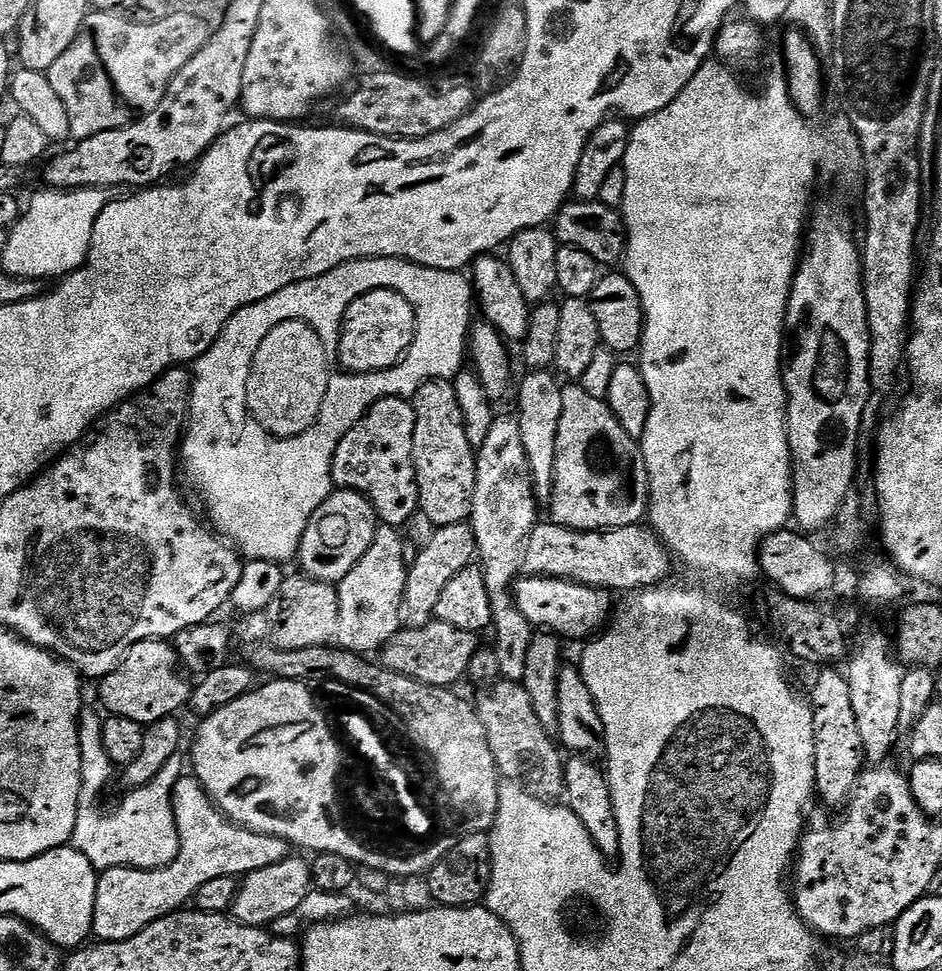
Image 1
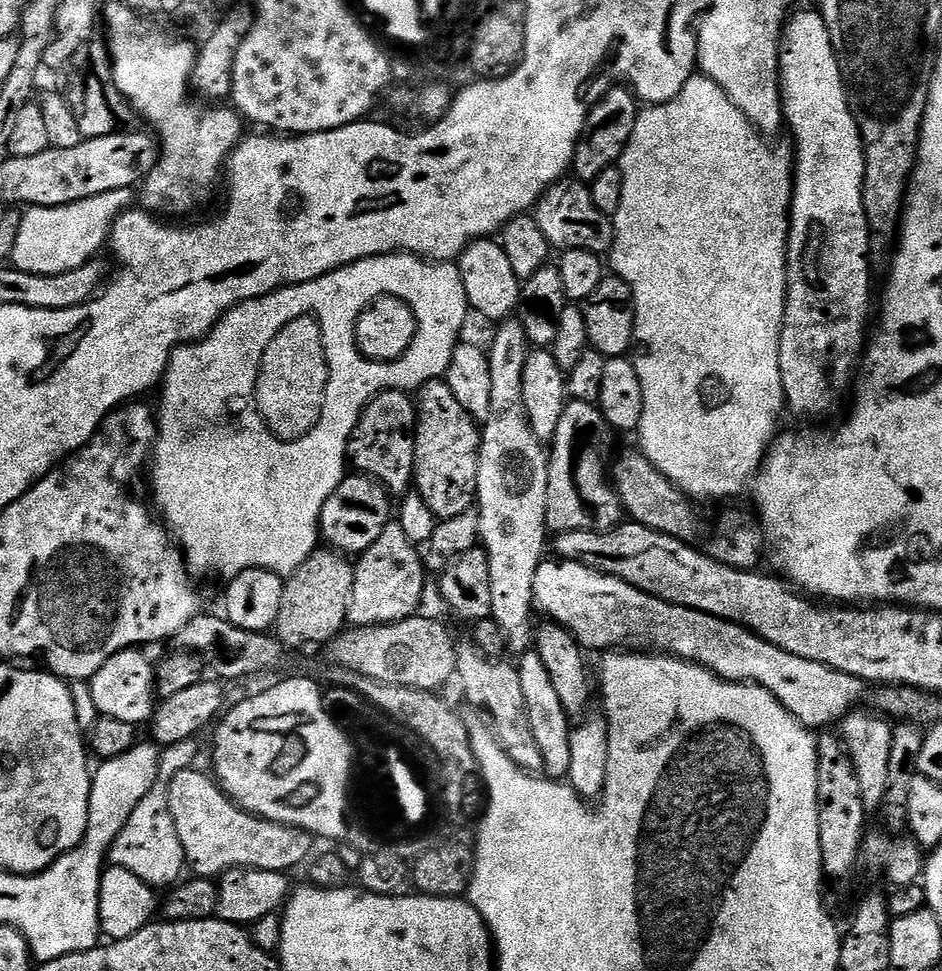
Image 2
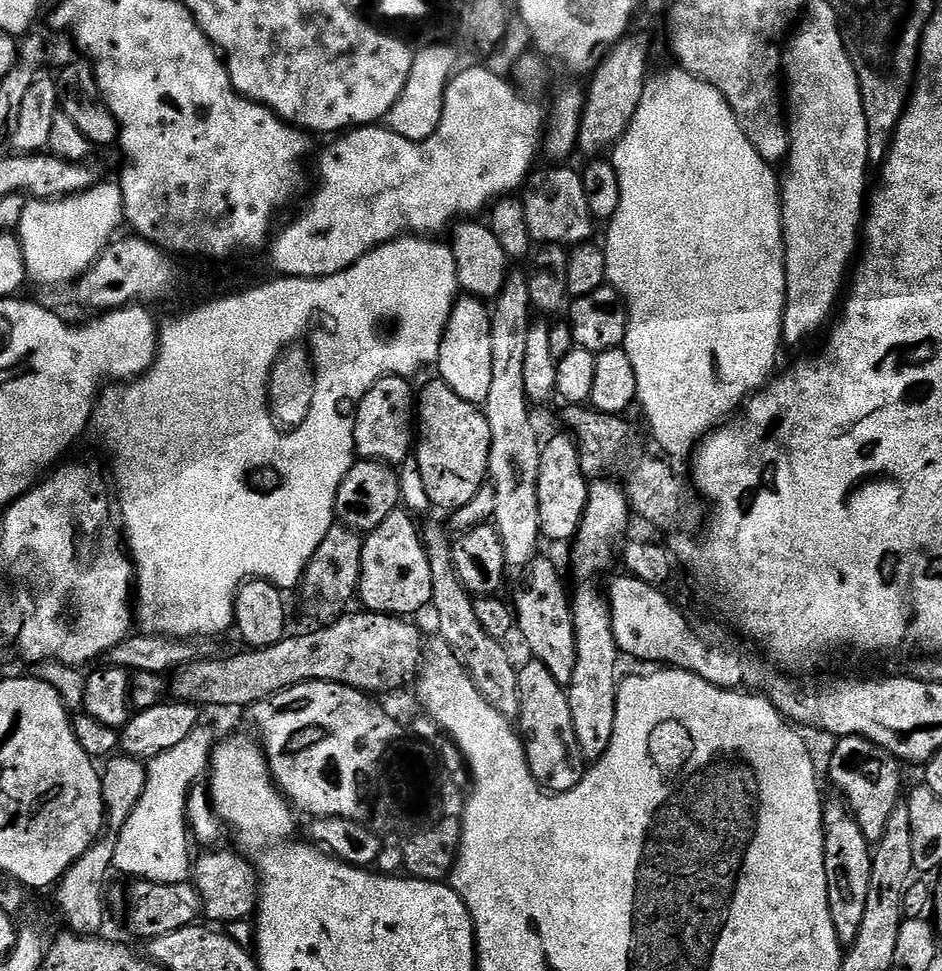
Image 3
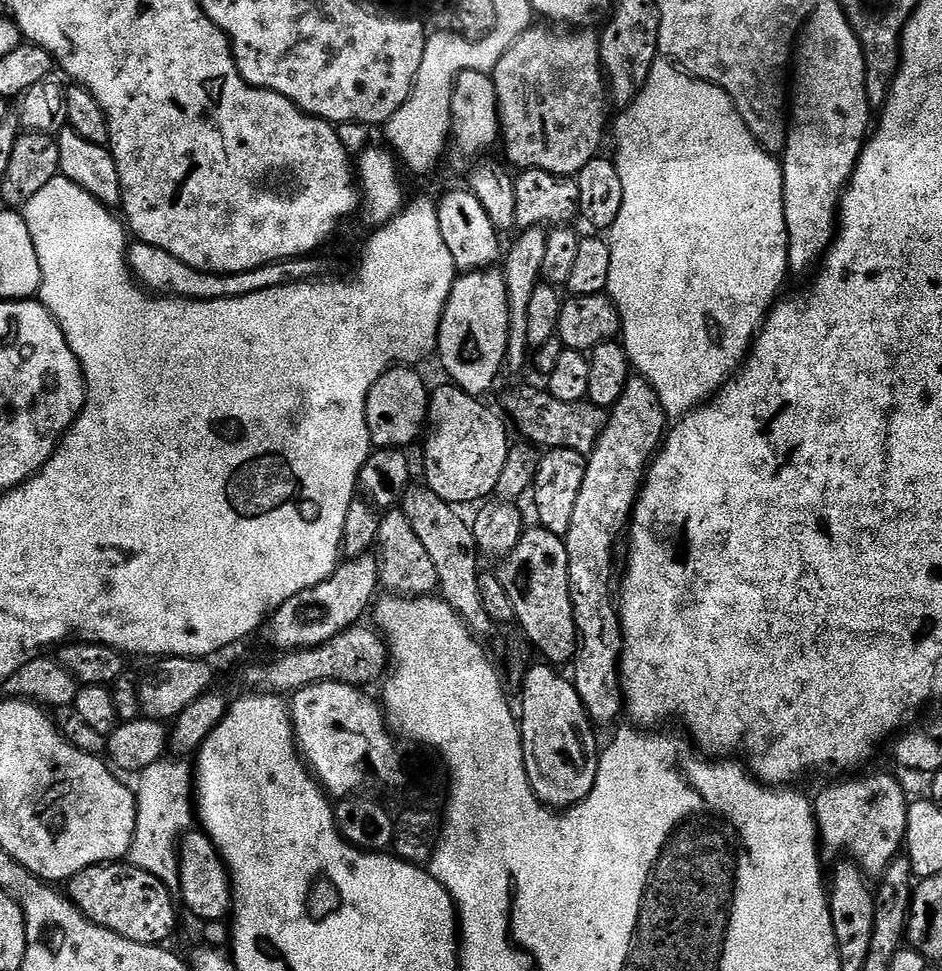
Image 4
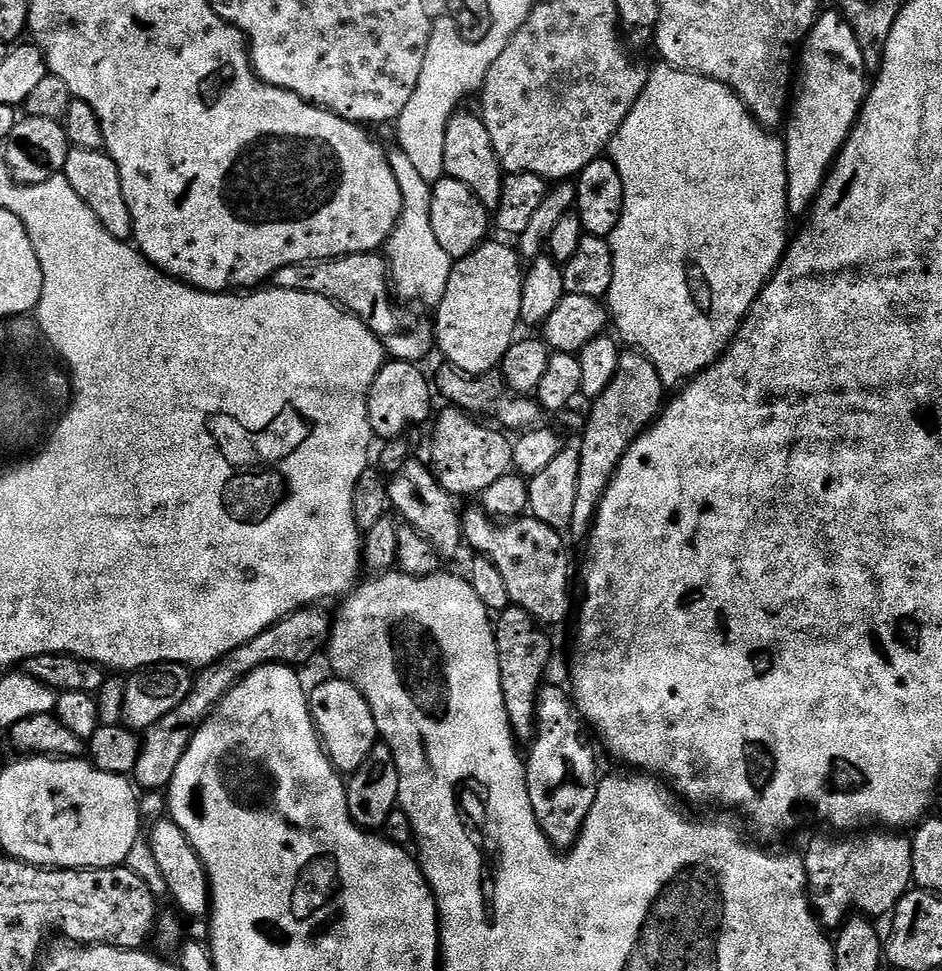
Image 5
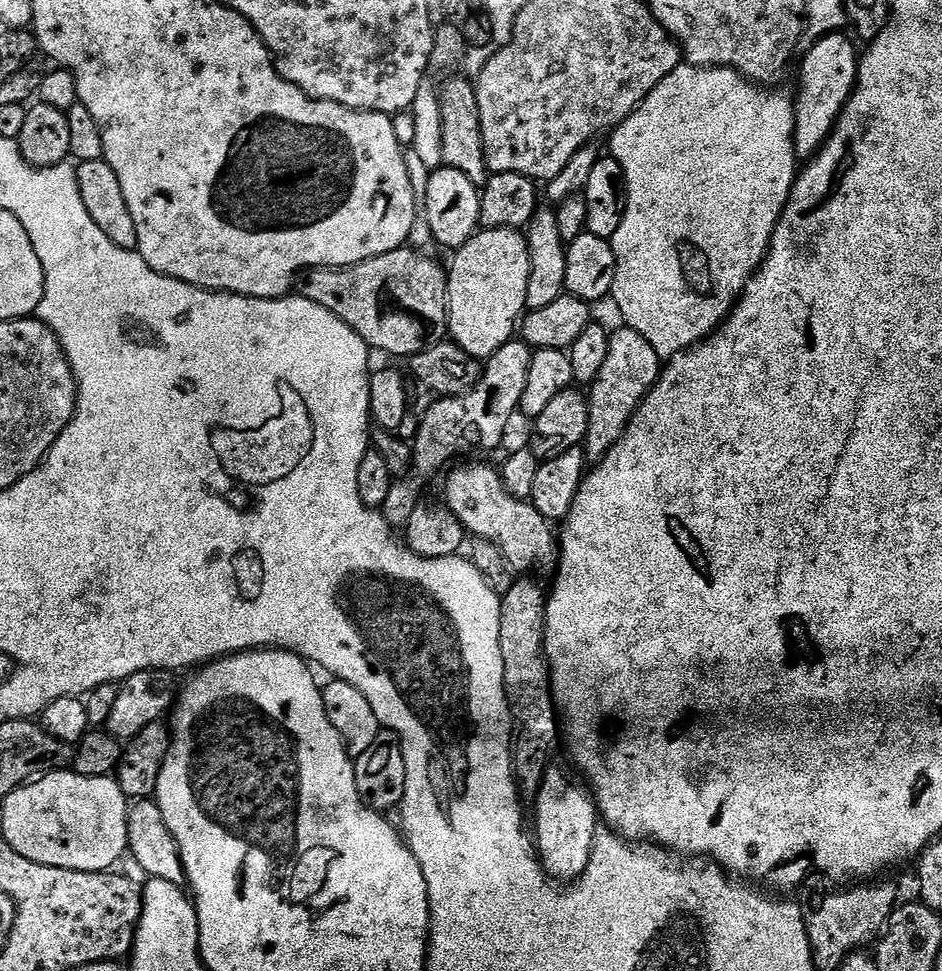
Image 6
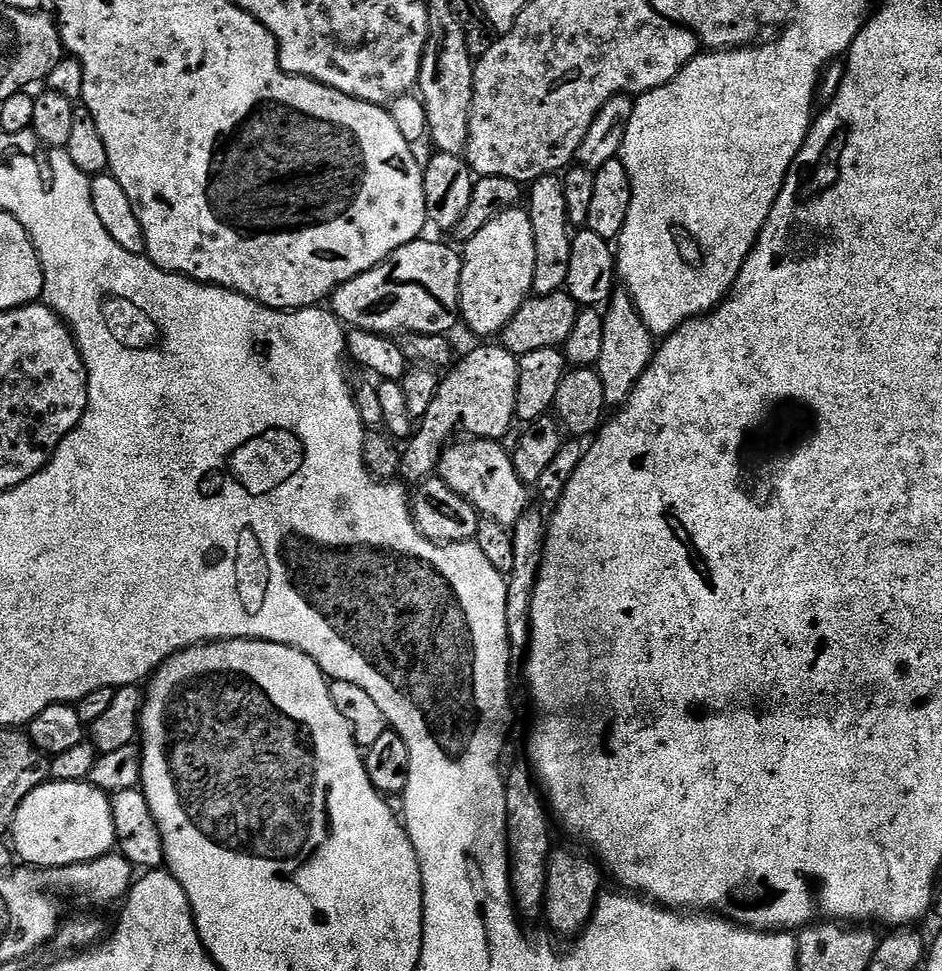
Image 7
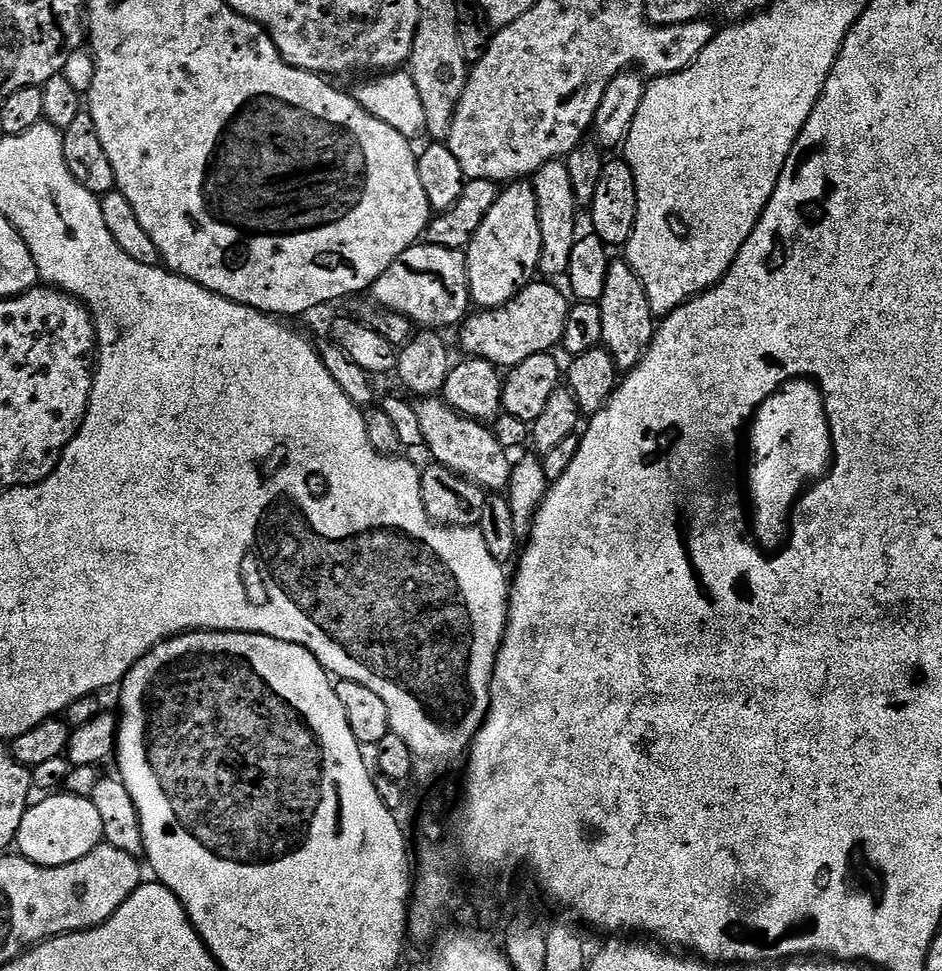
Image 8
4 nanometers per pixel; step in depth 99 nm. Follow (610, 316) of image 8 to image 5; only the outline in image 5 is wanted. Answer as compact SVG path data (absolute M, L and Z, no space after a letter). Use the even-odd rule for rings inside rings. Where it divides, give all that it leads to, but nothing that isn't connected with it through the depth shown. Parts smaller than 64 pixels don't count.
M639 350L621 351L618 372L614 382L602 390L602 394L591 401L592 413L584 424L584 437L578 441L580 465L578 466L578 495L574 502L574 518L571 535L587 537L600 499L606 494L612 476L618 470L626 450L660 415L666 403L666 385L658 378L654 362L643 356Z

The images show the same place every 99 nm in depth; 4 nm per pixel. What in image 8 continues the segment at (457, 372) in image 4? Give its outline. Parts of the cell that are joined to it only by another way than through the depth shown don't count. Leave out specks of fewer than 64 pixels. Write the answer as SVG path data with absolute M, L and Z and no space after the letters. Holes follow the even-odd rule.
M521 178L500 188L500 197L490 206L490 214L482 218L482 226L478 226L468 244L468 285L472 295L472 304L477 309L501 308L510 298L514 298L526 285L537 279L542 254L542 230L538 230L538 198L534 194L531 183Z

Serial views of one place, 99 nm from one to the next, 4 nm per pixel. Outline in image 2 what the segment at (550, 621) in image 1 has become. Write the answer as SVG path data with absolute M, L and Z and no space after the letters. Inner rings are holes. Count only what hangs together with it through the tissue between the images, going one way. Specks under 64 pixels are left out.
M559 558L541 560L534 574L532 603L537 613L545 612L548 615L545 617L551 623L561 624L585 650L609 647L612 650L635 650L640 654L671 654L677 660L687 660L689 664L698 664L708 669L722 680L757 684L759 688L774 694L774 698L778 698L778 702L782 702L782 706L786 706L786 710L790 710L790 714L794 714L794 718L798 718L798 722L802 722L810 730L831 729L828 727L832 723L835 725L843 721L849 712L863 705L860 703L864 700L866 684L857 676L839 672L830 666L822 666L822 662L810 662L810 658L798 658L798 654L790 654L766 642L741 624L693 608L671 604L654 594L638 590L638 586L630 586L630 582L622 582L622 578L607 576L604 572L587 568L578 562Z

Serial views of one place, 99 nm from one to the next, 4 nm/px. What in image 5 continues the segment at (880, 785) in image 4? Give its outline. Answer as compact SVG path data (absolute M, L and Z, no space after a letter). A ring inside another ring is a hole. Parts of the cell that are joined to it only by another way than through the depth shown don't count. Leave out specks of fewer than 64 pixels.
M896 830L828 835L832 836L814 837L802 852L808 875L808 900L821 928L839 929L853 914L891 917L912 884L911 839Z

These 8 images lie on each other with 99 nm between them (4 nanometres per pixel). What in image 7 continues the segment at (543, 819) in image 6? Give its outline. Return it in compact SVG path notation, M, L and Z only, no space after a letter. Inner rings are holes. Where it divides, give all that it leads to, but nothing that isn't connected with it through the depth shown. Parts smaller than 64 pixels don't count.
M557 847L548 857L542 916L548 919L549 926L560 936L575 937L590 923L592 911L596 908L596 901L602 892L601 869L597 861L592 860L587 860L580 852L571 852L568 848L560 847Z

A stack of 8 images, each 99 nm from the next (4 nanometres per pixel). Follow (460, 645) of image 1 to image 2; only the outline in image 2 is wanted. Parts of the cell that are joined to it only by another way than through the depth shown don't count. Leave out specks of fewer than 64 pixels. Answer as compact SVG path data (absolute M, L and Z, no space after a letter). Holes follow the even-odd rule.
M424 615L408 616L393 624L349 627L327 645L327 659L383 684L436 692L448 679L453 679L457 641L452 640L446 625Z

